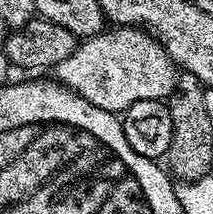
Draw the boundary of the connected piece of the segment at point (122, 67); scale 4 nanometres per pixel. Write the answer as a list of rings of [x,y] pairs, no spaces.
[[[111,27],[95,36],[80,40],[75,46],[73,55],[57,63],[53,71],[54,80],[72,89],[79,97],[84,97],[93,103],[93,107],[101,107],[105,111],[122,115],[133,103],[141,103],[141,99],[162,101],[171,95],[175,86],[177,66],[165,51],[165,47],[156,41],[142,27]]]

